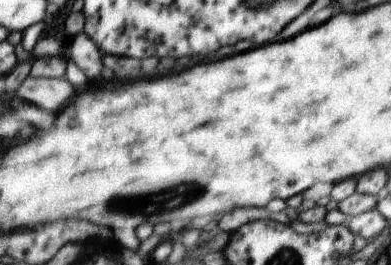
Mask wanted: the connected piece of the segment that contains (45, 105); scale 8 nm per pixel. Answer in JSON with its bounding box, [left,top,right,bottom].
[16,76,74,111]

